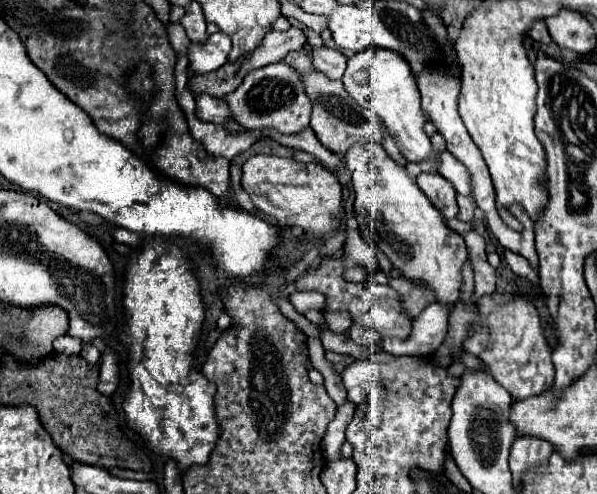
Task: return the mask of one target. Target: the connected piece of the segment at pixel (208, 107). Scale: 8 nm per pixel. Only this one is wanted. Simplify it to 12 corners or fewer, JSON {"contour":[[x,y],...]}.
{"contour":[[195,95],[197,117],[211,123],[233,119],[223,99]]}

